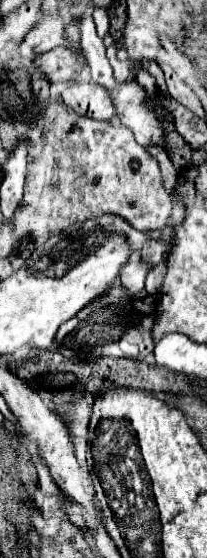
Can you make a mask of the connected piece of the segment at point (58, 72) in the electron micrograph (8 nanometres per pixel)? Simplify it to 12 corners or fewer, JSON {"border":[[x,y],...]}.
{"border":[[50,50],[34,68],[52,82],[68,82],[84,68],[80,52]]}

